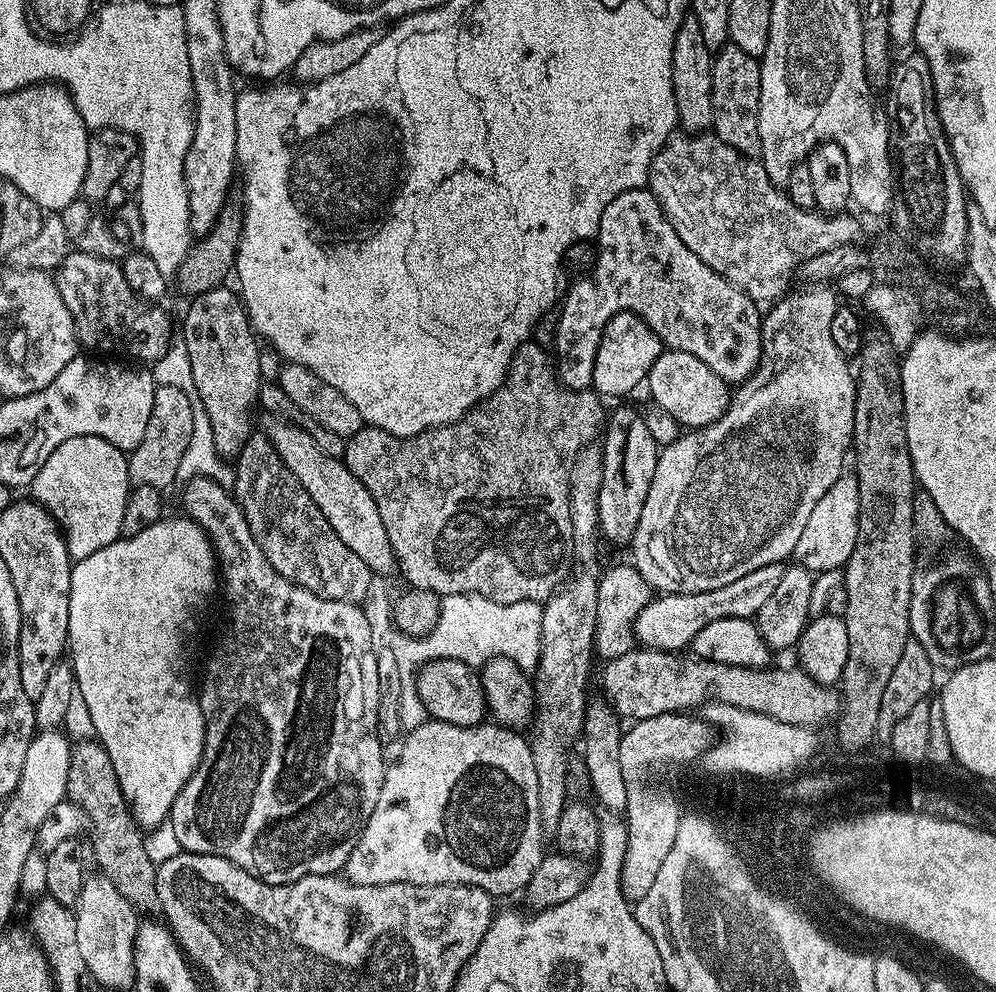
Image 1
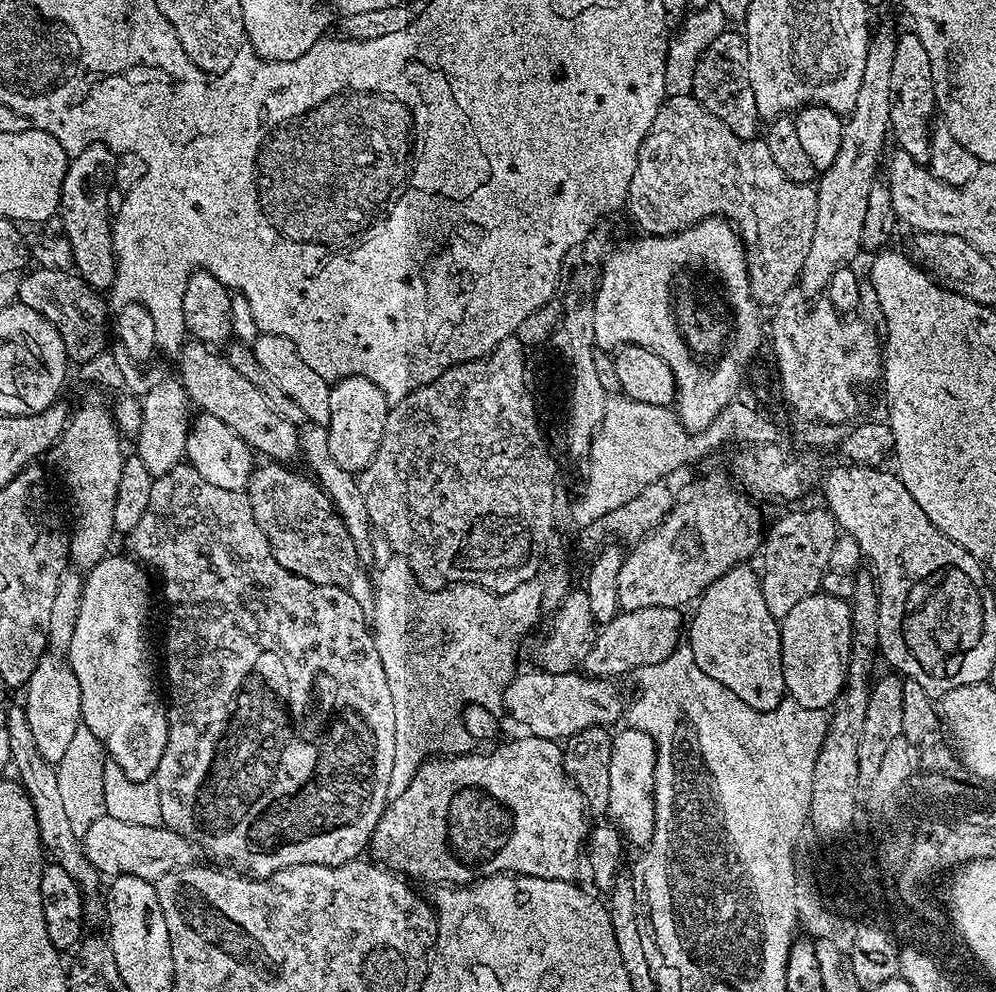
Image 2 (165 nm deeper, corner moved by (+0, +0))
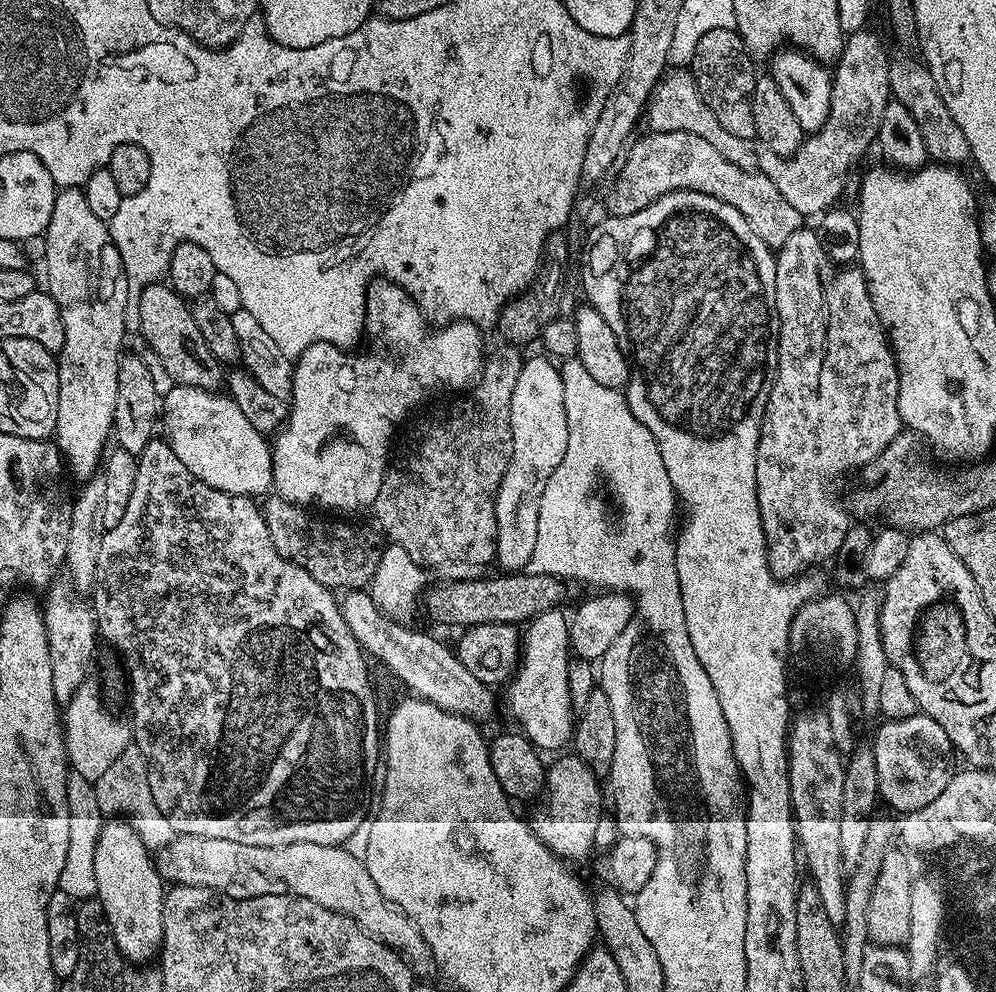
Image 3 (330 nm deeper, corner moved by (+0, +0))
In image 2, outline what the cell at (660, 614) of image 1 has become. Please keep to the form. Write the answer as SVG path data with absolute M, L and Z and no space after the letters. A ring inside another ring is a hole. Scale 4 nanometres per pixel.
M642 608L640 609L638 616L639 619L644 619L644 624L636 625L636 624L624 624L625 617L623 615L616 615L615 618L610 621L610 623L604 627L601 627L599 631L596 633L596 641L594 642L594 646L590 650L590 654L588 655L586 661L586 672L589 676L594 676L597 678L617 678L616 676L624 676L631 673L633 670L638 668L645 668L646 666L654 666L658 662L662 662L665 660L670 653L673 652L677 648L677 646L681 643L682 640L682 624L680 628L680 615L682 615L681 609L679 608Z

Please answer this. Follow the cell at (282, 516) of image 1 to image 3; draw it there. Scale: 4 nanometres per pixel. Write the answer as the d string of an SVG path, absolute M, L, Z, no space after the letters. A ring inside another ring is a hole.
M275 494L263 501L262 511L274 550L278 550L282 558L294 562L294 566L302 566L310 578L322 582L331 590L364 590L371 585L382 551L381 537L375 531L367 532L364 528L343 524L340 518L323 520L315 516L320 514L305 505L291 503Z

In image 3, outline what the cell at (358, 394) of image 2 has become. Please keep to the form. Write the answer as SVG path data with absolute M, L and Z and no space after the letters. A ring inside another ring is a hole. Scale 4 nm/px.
M377 278L367 290L368 303L364 309L367 335L385 340L396 351L396 360L388 352L345 350L326 342L318 342L295 357L288 418L270 444L272 488L283 500L317 509L333 508L336 514L371 509L388 471L396 427L439 388L467 389L475 384L484 366L486 347L480 337L483 335L469 320L454 320L451 324L431 328L412 297L396 284Z

